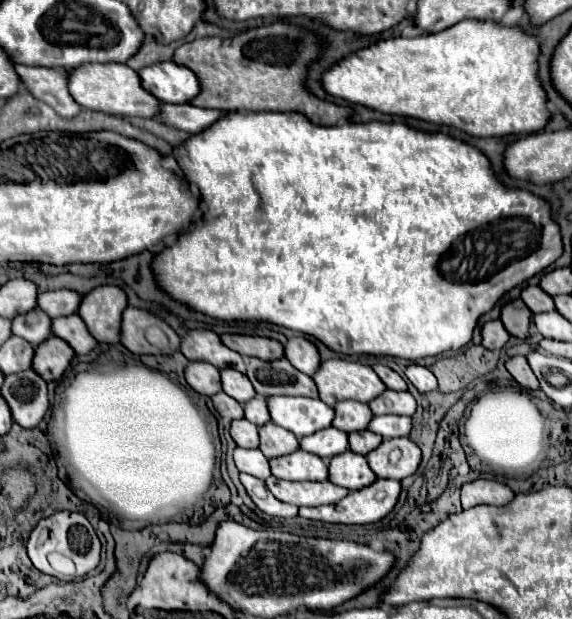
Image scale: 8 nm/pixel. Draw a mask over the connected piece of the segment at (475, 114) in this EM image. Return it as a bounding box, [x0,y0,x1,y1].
[320,22,550,138]

